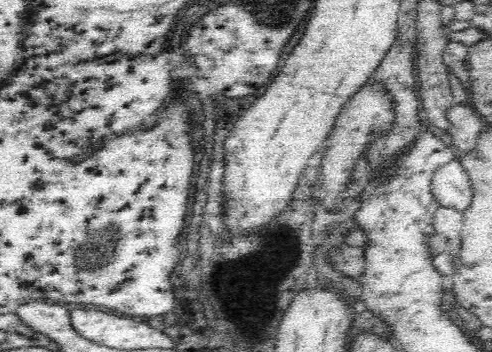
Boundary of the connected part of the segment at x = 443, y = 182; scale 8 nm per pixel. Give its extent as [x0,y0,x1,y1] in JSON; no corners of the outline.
[432,158,473,212]

